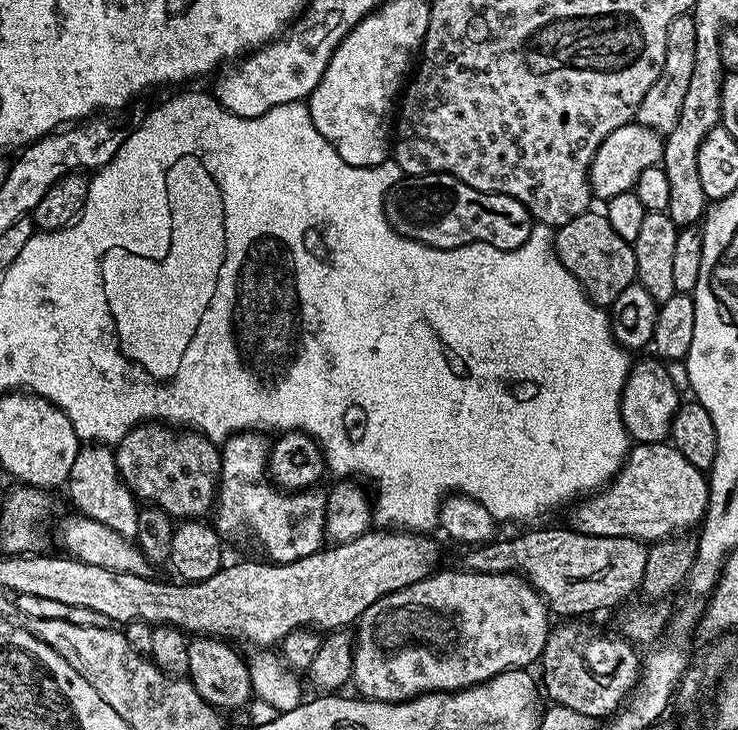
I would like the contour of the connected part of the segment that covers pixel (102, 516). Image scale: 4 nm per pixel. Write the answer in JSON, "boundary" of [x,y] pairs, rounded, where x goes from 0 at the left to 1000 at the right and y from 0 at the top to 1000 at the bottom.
{"boundary":[[[110,612],[106,627],[100,627],[100,638],[95,638],[91,668],[92,679],[103,695],[99,697],[107,705],[119,707],[127,715],[138,715],[138,721],[149,721],[149,726],[160,726],[160,732],[167,734],[183,736],[190,696],[183,678],[168,664],[157,637],[157,621],[150,612]]]}

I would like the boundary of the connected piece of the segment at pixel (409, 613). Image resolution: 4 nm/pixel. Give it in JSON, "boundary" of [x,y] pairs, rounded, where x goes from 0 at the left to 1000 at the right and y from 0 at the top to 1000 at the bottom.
{"boundary":[[[592,782],[534,814],[515,816],[489,841],[480,866],[476,936],[496,959],[539,962],[579,948],[619,948],[667,932],[692,915],[714,916],[733,903],[745,864],[745,834],[737,818],[696,784]]]}

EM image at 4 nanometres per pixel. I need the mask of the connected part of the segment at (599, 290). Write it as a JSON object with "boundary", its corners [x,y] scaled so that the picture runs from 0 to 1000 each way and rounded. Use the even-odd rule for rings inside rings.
{"boundary":[[[798,288],[783,299],[767,304],[752,314],[751,338],[753,351],[778,375],[778,381],[791,393],[791,401],[805,415],[827,419],[848,392],[862,384],[862,355],[856,341],[856,330],[839,323],[827,310],[822,295],[817,289]]]}

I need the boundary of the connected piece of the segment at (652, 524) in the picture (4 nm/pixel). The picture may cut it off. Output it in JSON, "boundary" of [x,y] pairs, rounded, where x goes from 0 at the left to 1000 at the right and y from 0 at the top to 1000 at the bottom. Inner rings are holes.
{"boundary":[[[909,605],[863,607],[847,625],[839,647],[817,668],[787,684],[780,693],[772,718],[789,732],[859,737],[874,742],[904,740],[908,734],[938,726],[938,722],[942,725],[953,714],[954,700],[959,696],[959,652],[950,641],[940,638],[940,633],[931,630]]]}

